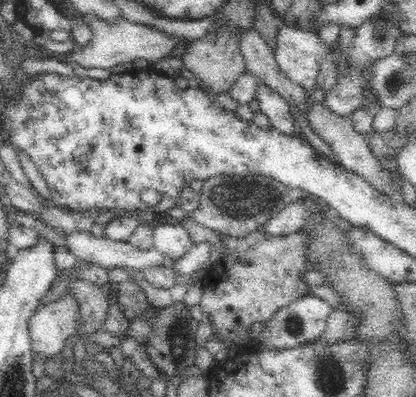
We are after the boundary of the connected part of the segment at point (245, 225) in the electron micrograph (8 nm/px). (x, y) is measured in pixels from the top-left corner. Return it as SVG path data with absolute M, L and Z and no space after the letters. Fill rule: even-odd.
M224 174L207 179L197 191L199 205L187 217L203 227L208 227L224 237L239 239L256 231L258 224L267 221L281 208L293 201L293 190L280 181L264 175L248 174L243 176Z

